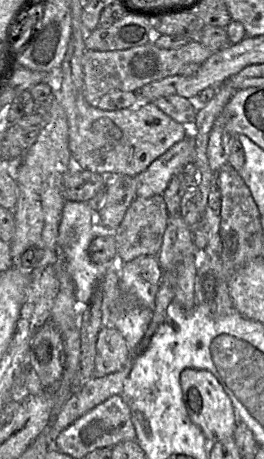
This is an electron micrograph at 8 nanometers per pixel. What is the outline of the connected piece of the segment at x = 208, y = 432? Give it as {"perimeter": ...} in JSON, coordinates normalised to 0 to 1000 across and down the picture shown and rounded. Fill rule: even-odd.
{"perimeter":[[[701,804],[682,817],[693,871],[720,915],[803,963],[883,954],[905,919],[886,885],[830,828],[792,808]]]}

